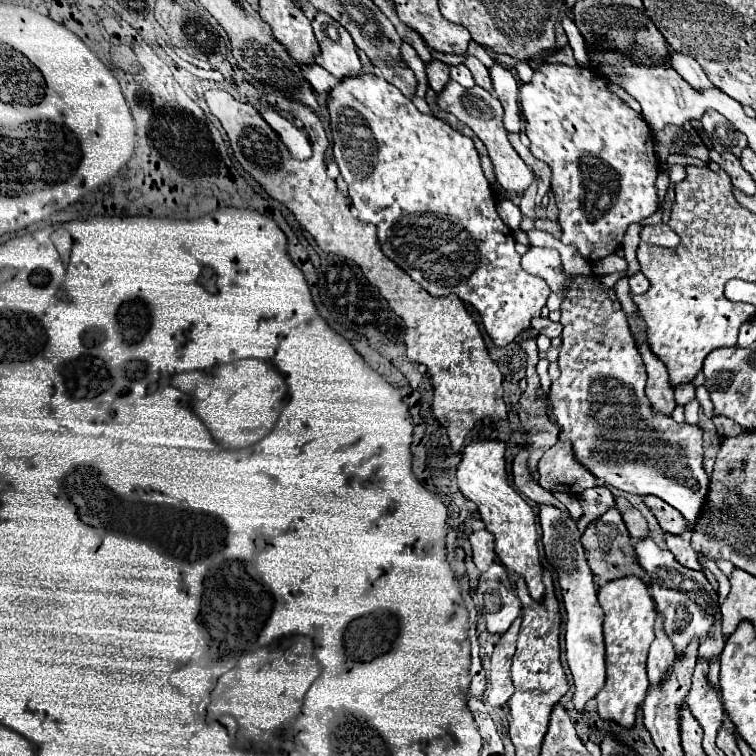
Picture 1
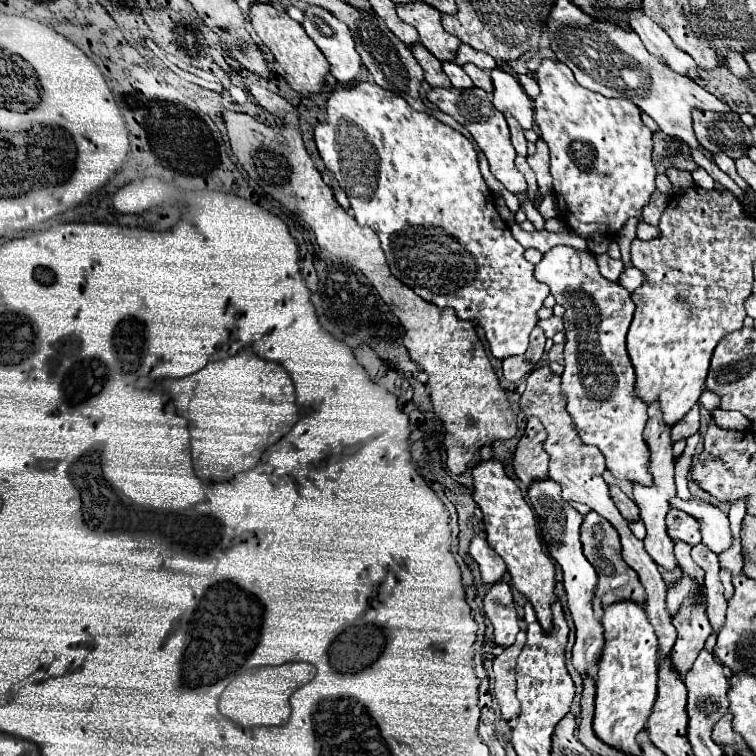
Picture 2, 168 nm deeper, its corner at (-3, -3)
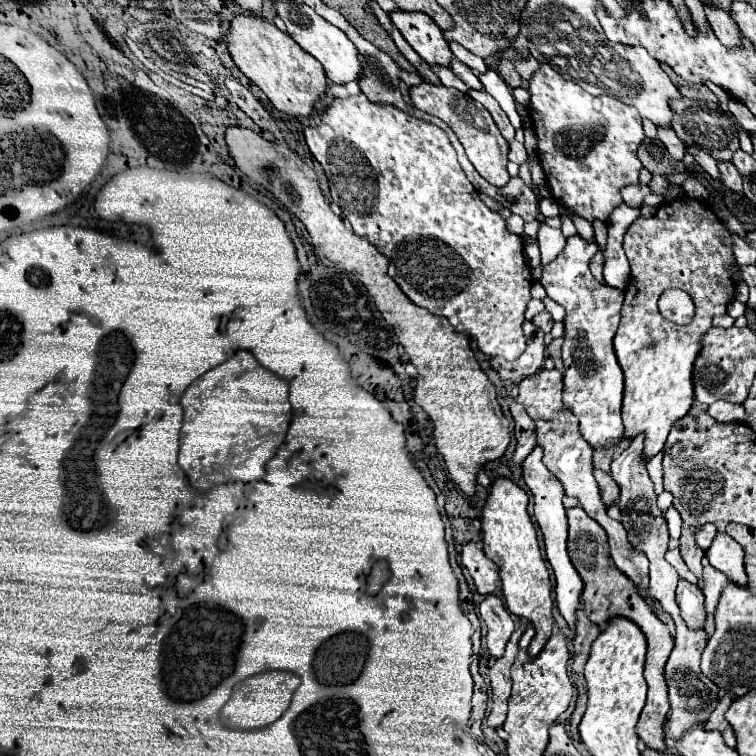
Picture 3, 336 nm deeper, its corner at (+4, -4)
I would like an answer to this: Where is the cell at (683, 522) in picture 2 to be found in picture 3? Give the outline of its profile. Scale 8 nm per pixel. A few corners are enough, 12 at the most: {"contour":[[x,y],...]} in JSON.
{"contour":[[713,523],[697,529],[697,545],[707,551],[717,527]]}

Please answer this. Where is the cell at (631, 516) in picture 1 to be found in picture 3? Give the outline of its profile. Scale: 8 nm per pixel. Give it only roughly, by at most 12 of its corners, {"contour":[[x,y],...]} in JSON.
{"contour":[[595,469],[601,501],[615,503],[619,487],[609,473]]}

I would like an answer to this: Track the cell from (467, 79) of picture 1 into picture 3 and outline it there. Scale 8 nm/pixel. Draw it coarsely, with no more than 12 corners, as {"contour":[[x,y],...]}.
{"contour":[[433,65],[433,73],[445,87],[467,93],[467,87],[449,67]]}

